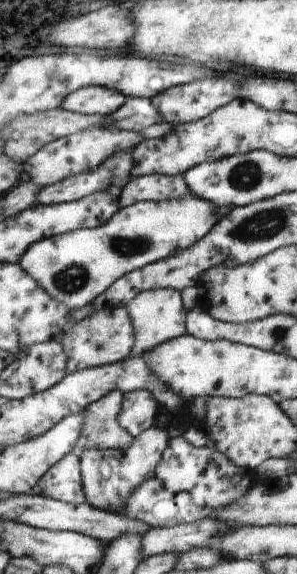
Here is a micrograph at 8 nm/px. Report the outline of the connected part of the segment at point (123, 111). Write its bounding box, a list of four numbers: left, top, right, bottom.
[104,96,161,133]

